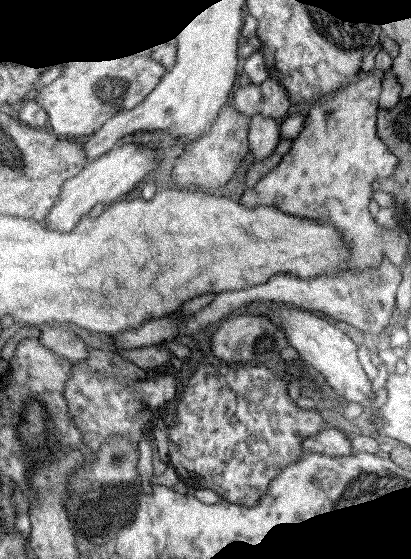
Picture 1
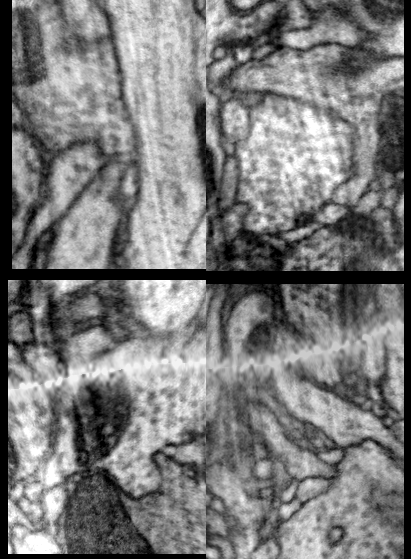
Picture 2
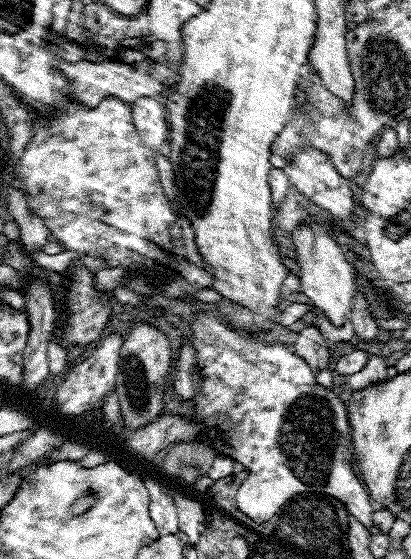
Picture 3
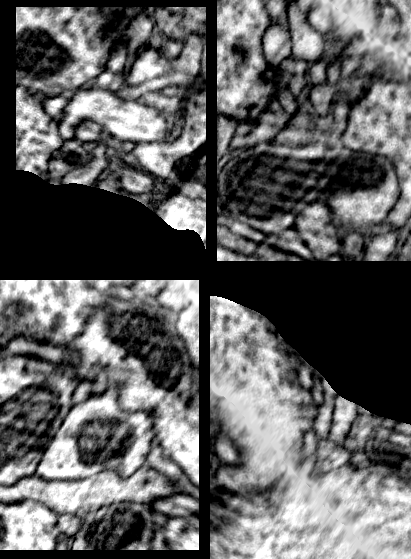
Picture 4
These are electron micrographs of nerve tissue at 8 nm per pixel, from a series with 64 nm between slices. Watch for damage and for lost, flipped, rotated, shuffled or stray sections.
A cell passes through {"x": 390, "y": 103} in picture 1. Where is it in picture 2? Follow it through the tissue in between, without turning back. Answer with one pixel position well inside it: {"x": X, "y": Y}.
{"x": 54, "y": 502}

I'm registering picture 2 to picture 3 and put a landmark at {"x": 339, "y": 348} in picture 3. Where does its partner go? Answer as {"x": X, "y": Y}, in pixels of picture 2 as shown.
{"x": 46, "y": 338}

